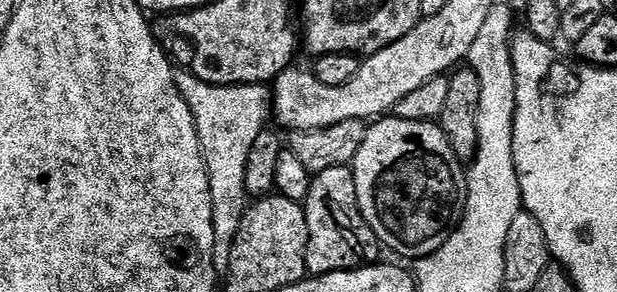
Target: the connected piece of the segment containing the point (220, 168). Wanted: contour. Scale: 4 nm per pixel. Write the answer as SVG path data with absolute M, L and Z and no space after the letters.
M189 71L177 74L178 90L194 116L196 131L206 164L208 187L212 195L212 231L214 232L214 271L224 275L232 255L232 243L248 208L244 171L256 135L267 128L272 117L272 93L266 85L213 85L196 79Z

